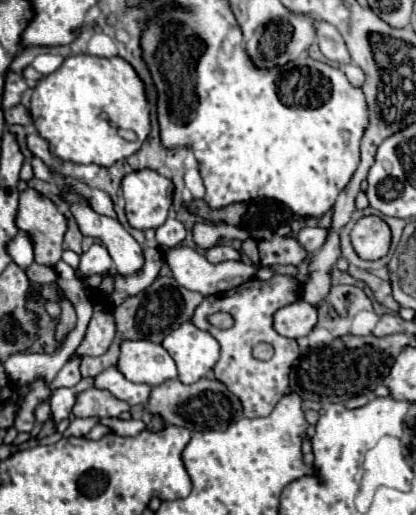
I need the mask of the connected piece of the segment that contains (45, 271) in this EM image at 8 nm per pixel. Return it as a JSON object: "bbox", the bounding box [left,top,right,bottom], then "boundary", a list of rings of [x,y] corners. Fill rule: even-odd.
{"bbox":[27,263,57,284],"boundary":[[[32,263],[30,267],[27,267],[27,277],[37,284],[50,284],[56,282],[57,276],[53,268],[42,266],[37,263]]]}

